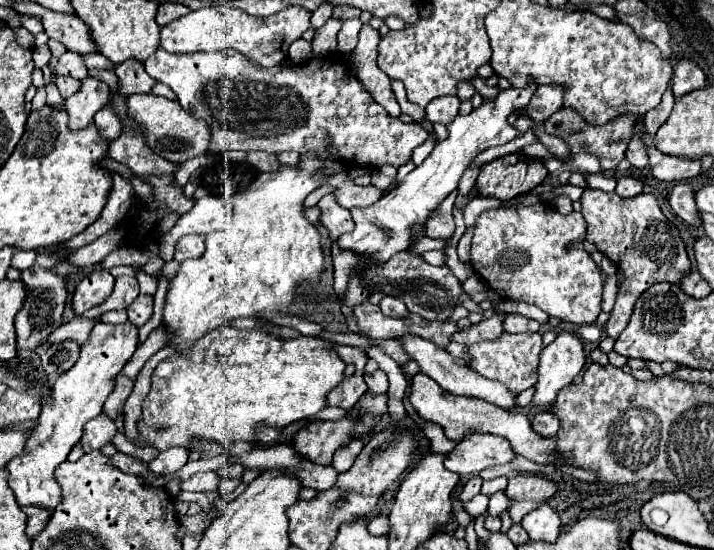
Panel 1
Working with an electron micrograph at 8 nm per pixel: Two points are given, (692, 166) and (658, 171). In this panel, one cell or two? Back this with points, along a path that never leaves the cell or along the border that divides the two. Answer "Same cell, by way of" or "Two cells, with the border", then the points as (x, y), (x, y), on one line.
Same cell, by way of (692, 169)

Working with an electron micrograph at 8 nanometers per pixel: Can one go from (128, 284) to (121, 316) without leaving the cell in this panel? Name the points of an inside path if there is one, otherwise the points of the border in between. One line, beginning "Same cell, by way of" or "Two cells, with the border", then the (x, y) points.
Two cells, with the border (98, 321), (99, 316), (102, 315), (102, 313), (111, 310), (126, 309)

